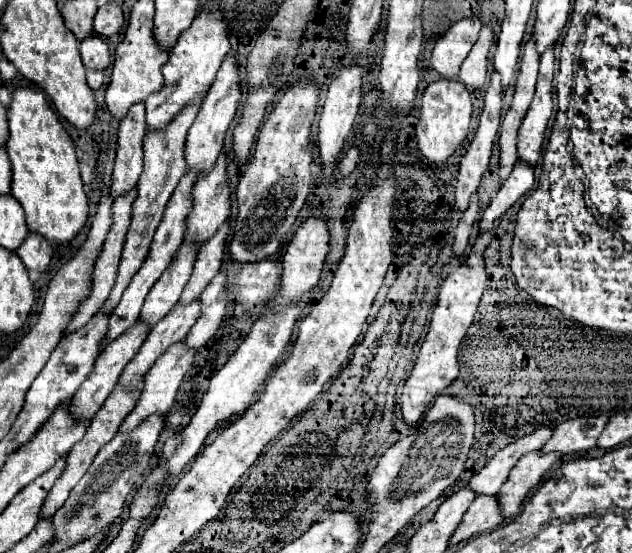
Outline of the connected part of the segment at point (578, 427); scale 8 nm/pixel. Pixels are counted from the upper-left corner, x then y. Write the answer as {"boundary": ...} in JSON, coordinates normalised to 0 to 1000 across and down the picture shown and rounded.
{"boundary":[[[957,749],[894,759],[878,774],[878,785],[856,814],[859,817],[884,817],[894,825],[894,821],[941,810],[945,792],[951,788],[960,763],[964,763],[964,752],[957,752]]]}

